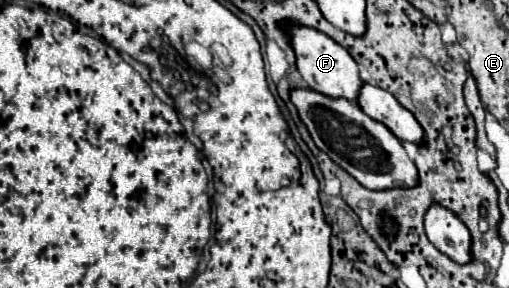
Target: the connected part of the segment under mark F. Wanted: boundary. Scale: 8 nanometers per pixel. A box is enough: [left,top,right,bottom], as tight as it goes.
[290,26,364,102]

